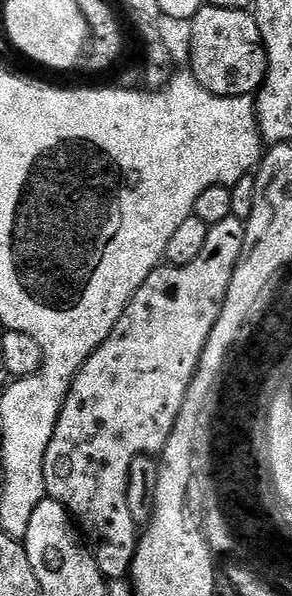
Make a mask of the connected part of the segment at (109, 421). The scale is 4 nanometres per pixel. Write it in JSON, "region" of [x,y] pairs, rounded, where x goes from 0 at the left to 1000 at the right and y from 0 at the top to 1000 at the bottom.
{"region":[[[788,362],[726,378],[709,391],[709,403],[695,414],[682,418],[682,426],[668,435],[640,440],[630,446],[603,446],[596,443],[548,445],[503,465],[497,477],[483,477],[483,483],[449,500],[449,508],[428,517],[414,537],[401,537],[387,557],[298,599],[291,611],[260,624],[257,634],[243,639],[243,654],[216,673],[202,703],[192,706],[192,718],[178,727],[178,737],[168,738],[151,765],[147,795],[158,834],[209,844],[264,878],[312,931],[318,931],[325,943],[339,950],[339,958],[353,961],[366,973],[432,971],[452,961],[452,943],[466,935],[469,878],[455,872],[449,854],[435,844],[435,799],[449,794],[449,782],[469,768],[541,763],[568,740],[579,738],[582,727],[592,725],[596,708],[606,705],[610,693],[620,691],[637,654],[685,619],[695,606],[695,586],[716,570],[719,559],[729,557],[733,545],[743,544],[750,525],[760,523],[764,505],[774,500],[774,492],[784,490],[784,477],[798,470],[801,453],[836,426],[839,372],[829,364]]]}

